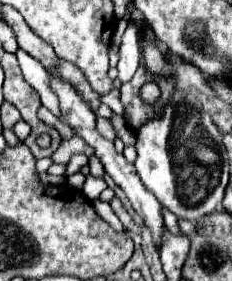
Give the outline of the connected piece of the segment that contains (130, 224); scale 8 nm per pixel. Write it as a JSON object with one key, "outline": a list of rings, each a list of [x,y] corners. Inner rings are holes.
{"outline":[[[114,197],[114,199],[110,201],[110,205],[112,205],[114,213],[118,215],[118,219],[124,223],[124,227],[126,227],[128,231],[132,231],[132,233],[138,233],[138,227],[136,227],[136,223],[134,223],[134,221],[132,221],[132,217],[128,215],[128,211],[122,207],[120,199],[118,199],[118,197]]]}

